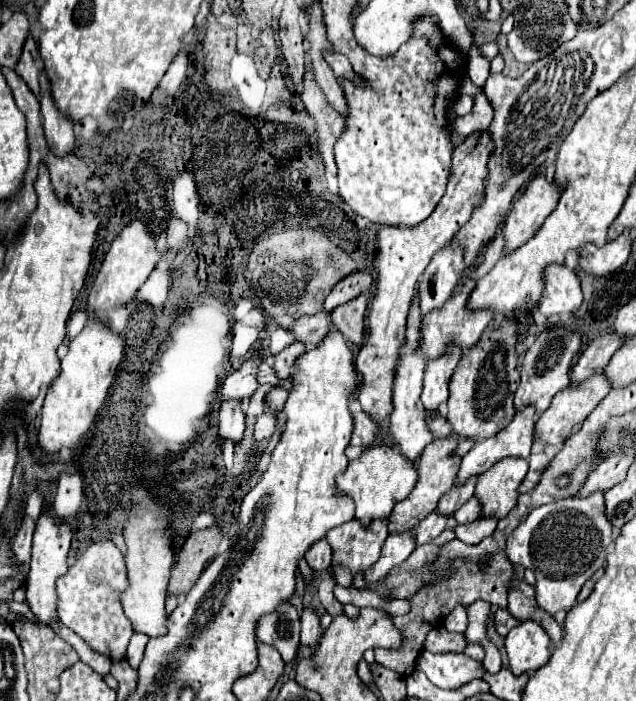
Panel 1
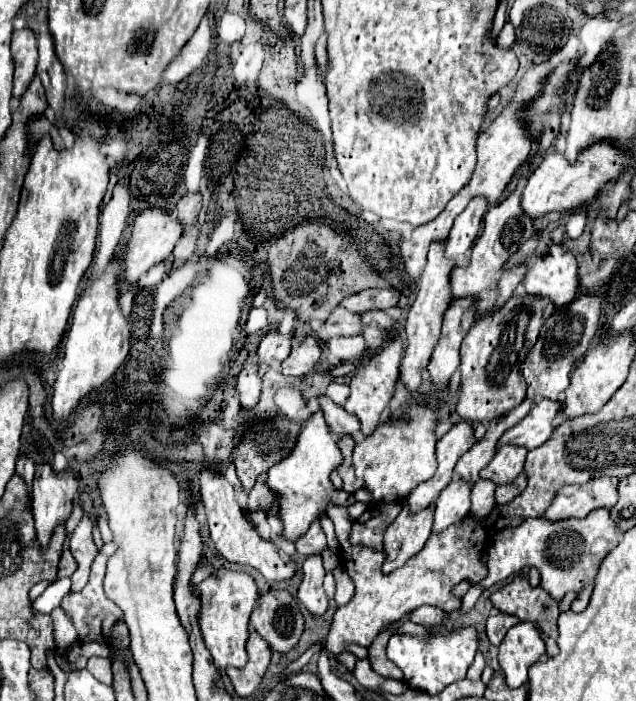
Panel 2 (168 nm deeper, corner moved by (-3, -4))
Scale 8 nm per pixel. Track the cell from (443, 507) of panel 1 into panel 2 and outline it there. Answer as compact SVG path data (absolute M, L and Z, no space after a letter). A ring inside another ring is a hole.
M524 398L522 404L514 406L514 410L510 410L510 414L498 418L498 420L492 420L490 426L488 426L488 432L484 438L480 438L466 454L462 454L462 458L458 460L456 464L456 470L454 474L460 474L460 478L466 478L468 482L478 482L478 472L490 462L490 458L494 456L496 452L496 444L500 440L500 436L510 428L514 426L516 422L520 422L530 410L532 410L534 402L530 398Z

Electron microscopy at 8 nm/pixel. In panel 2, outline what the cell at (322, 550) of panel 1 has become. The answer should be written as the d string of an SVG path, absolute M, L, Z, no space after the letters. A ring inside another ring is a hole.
M318 520L312 522L310 530L304 536L300 536L294 542L294 546L296 546L296 552L300 558L308 558L310 554L322 554L322 550L326 548L326 536L320 528L320 522Z

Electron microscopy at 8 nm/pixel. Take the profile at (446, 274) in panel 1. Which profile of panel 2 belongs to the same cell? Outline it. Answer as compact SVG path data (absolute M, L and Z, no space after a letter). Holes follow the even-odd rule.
M476 196L470 200L466 210L456 216L454 226L452 226L448 240L446 240L446 256L448 258L462 264L462 260L468 256L470 246L474 244L474 240L480 232L480 224L482 224L486 210L488 210L486 198Z

